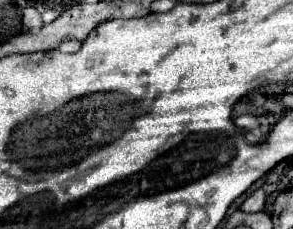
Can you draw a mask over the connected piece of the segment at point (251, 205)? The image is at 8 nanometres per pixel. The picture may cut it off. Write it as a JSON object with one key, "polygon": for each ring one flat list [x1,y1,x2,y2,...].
{"polygon":[[256,190,254,194,250,194,250,196,244,200,244,204,240,206,240,210,242,210,242,212,260,212,260,210,264,210,264,202,266,202,264,190]]}

